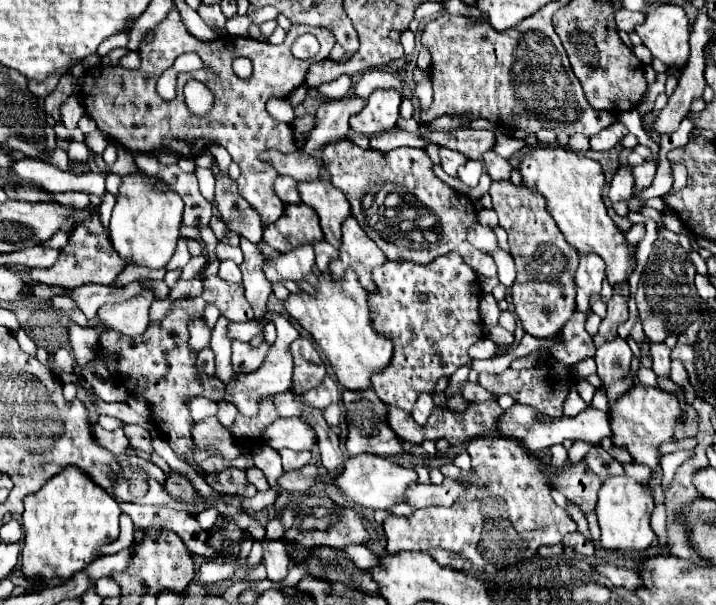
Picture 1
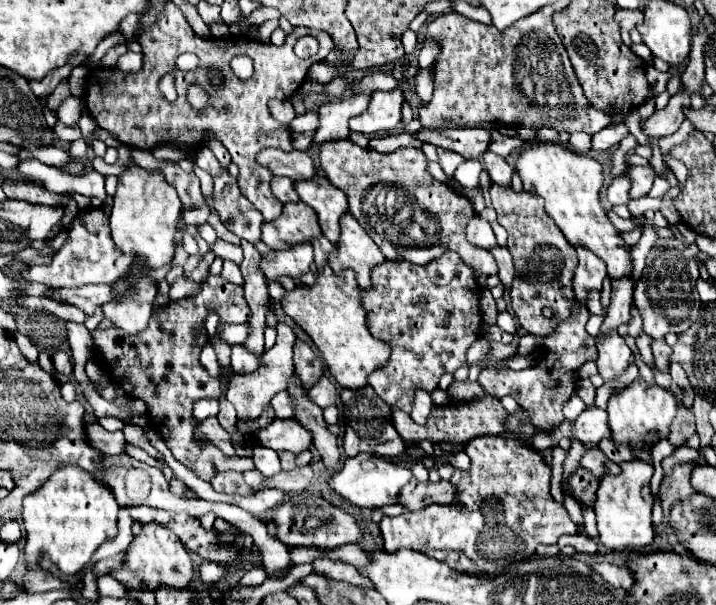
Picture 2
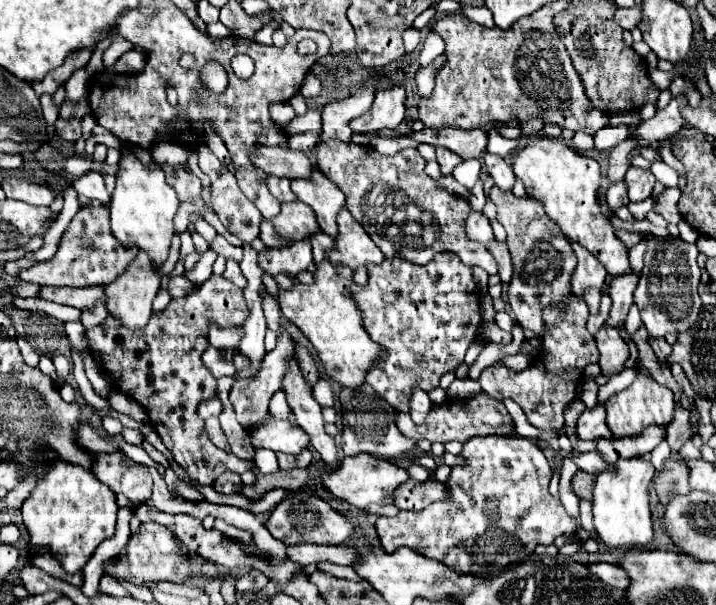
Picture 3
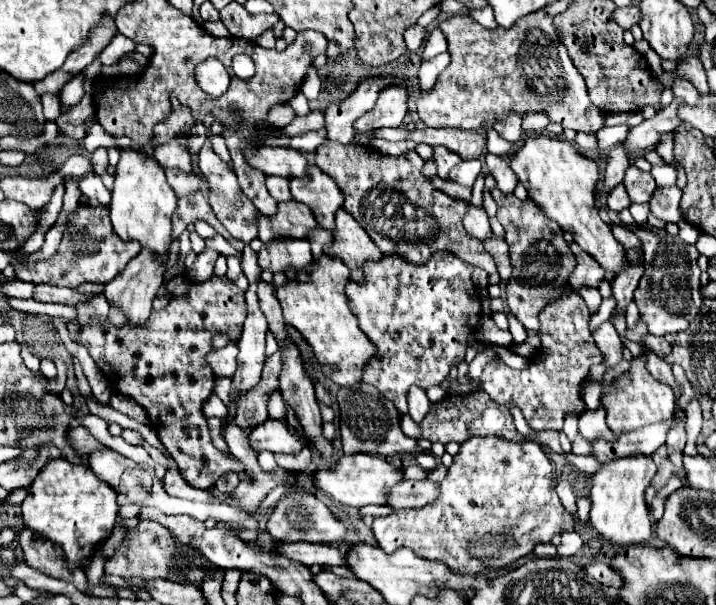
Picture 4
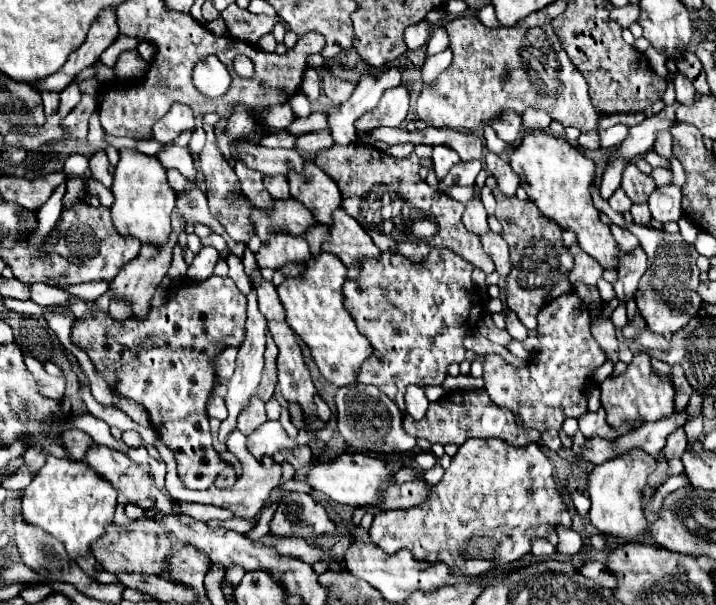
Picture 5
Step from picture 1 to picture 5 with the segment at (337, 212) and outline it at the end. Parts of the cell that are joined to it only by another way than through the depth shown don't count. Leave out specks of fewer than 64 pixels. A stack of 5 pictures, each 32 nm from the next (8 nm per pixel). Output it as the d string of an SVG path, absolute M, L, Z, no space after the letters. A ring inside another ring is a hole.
M314 162L304 166L304 176L288 176L290 194L314 214L322 226L332 226L332 212L340 208L342 194L336 182L324 174Z

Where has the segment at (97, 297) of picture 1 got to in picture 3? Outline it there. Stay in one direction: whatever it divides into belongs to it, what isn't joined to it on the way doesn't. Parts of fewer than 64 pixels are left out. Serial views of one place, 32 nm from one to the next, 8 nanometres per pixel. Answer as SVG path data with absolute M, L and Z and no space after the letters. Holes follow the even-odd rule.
M44 286L40 296L44 300L52 300L58 304L76 306L80 310L92 310L96 302L106 302L104 286L86 286L86 288L52 288Z

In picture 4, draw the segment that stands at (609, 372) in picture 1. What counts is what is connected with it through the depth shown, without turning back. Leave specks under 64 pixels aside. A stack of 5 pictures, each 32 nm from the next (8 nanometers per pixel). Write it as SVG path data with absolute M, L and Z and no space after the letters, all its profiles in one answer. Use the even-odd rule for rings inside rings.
M602 324L598 328L598 334L594 334L594 340L596 340L596 344L604 356L602 362L608 368L614 368L622 362L622 354L624 354L626 346L622 344L622 340L620 340L620 336L612 324Z

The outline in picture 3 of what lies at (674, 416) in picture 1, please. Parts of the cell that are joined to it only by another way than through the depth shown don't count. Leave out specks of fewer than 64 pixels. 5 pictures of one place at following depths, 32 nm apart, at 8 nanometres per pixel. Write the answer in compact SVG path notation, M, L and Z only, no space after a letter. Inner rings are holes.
M638 374L636 380L622 392L614 394L608 402L606 402L606 412L608 412L608 428L612 430L614 438L630 438L640 434L644 428L648 426L662 426L668 428L668 424L674 418L674 408L676 408L676 400L672 390L660 386L656 380Z

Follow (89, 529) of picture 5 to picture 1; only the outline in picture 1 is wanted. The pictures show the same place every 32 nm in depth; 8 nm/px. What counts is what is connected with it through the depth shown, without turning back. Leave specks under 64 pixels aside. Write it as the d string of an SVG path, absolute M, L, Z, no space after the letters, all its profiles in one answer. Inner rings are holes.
M66 466L38 492L24 498L24 546L20 552L22 574L32 582L40 580L42 584L52 582L54 578L66 580L100 558L102 548L118 538L118 520L118 502L108 492L100 490L90 476L80 472L76 466Z

